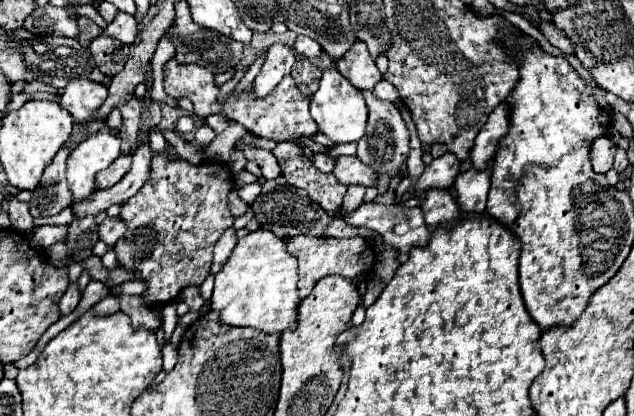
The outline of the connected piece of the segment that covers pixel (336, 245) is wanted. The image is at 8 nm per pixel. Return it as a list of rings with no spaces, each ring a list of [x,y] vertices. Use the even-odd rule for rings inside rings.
[[[294,236],[288,240],[288,252],[298,260],[300,266],[300,282],[298,282],[298,292],[300,298],[306,298],[314,284],[328,276],[328,274],[340,274],[346,278],[352,278],[358,282],[362,276],[368,276],[374,266],[374,250],[366,244],[364,238],[312,238],[312,236]]]

